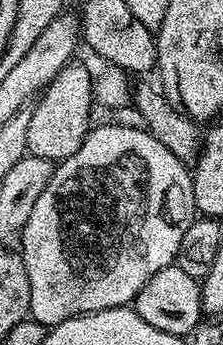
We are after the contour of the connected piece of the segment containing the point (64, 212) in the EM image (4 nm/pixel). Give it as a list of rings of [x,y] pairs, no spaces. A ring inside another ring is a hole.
[[[102,123],[91,126],[85,141],[72,153],[72,157],[61,160],[55,166],[54,175],[48,181],[47,188],[36,200],[36,205],[29,214],[27,223],[20,232],[22,247],[20,254],[24,261],[24,269],[28,269],[28,285],[30,286],[30,314],[31,320],[43,323],[43,328],[57,327],[59,323],[76,318],[77,315],[87,315],[93,311],[103,311],[113,307],[124,307],[133,304],[134,298],[144,289],[144,285],[160,269],[171,266],[178,258],[180,241],[184,241],[184,233],[188,233],[188,225],[192,225],[196,218],[194,206],[194,176],[191,168],[182,163],[156,137],[141,126],[125,127],[122,123]]]

